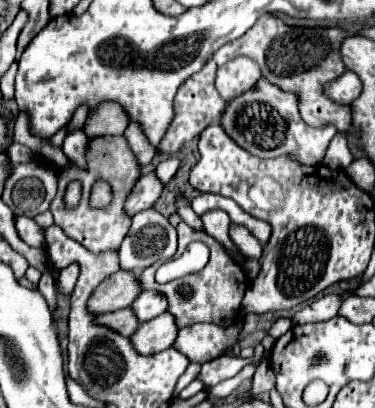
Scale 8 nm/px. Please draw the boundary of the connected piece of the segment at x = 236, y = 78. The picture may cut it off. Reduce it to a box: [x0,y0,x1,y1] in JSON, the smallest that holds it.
[216,56,262,102]

